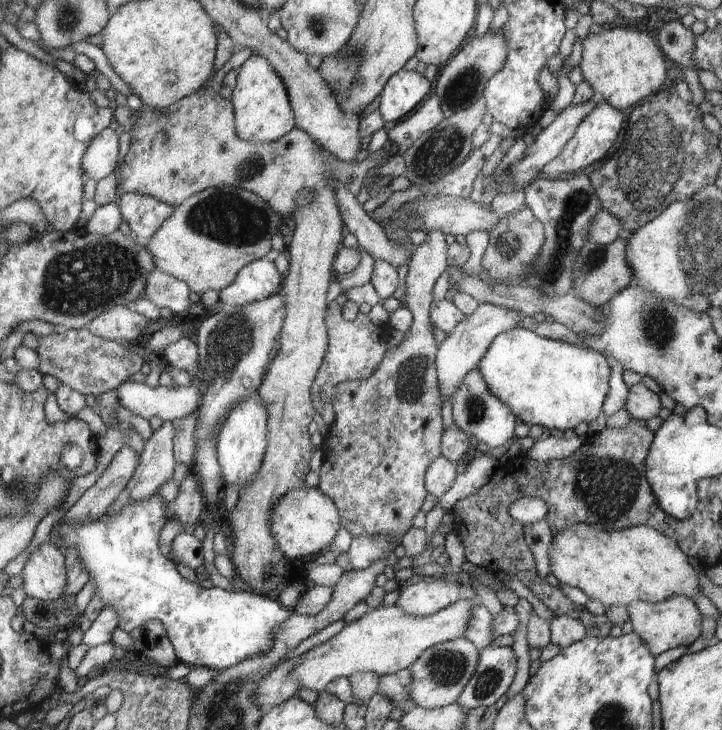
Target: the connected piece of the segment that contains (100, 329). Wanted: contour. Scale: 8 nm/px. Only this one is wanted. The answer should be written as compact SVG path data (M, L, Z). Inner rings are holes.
M116 305L114 308L103 312L100 316L92 319L86 328L94 336L108 339L109 341L128 340L135 343L136 338L146 328L148 320L144 315L136 312L133 308L124 305Z

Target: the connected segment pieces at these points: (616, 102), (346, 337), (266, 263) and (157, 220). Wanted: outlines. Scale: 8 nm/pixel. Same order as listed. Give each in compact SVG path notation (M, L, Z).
M616 26L603 29L598 34L589 34L582 41L583 53L579 67L583 80L592 86L594 92L614 108L630 111L640 103L644 104L652 94L662 89L666 82L666 60L658 44L644 32Z
M337 290L331 302L331 311L328 311L327 328L331 329L331 351L326 354L322 366L319 368L319 374L316 375L316 384L312 387L312 400L316 412L322 415L328 427L334 422L335 412L330 403L326 404L322 401L322 386L326 386L328 383L337 385L354 379L367 379L374 374L388 351L386 342L378 340L380 326L374 324L368 315L359 312L354 320L345 320L341 311L345 301L344 292Z
M266 257L255 260L235 276L234 282L219 292L220 306L242 307L267 299L281 290L280 284L282 275L271 260Z
M124 193L118 204L123 220L132 229L131 234L142 242L148 242L175 212L174 206L159 201L156 197L141 195L140 193Z

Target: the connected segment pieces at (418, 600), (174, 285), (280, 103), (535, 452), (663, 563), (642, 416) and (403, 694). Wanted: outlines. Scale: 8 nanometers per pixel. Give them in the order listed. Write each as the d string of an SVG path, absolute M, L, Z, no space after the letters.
M441 578L430 582L422 580L409 586L401 584L399 589L399 597L395 605L415 617L436 614L457 600L470 599L470 596L474 596L471 585L445 582Z
M156 270L147 276L144 298L160 308L168 308L174 314L181 314L193 303L189 299L189 288L184 281L171 274Z
M253 54L239 67L229 99L234 105L236 132L245 141L274 142L296 128L290 93L274 66L263 56Z
M552 435L546 439L536 441L526 456L539 460L563 459L574 454L586 441L587 435L576 435L571 439L557 438Z
M576 523L553 536L550 553L551 573L562 584L580 588L587 598L602 602L605 607L622 605L627 607L636 601L657 603L674 595L698 598L702 587L700 576L694 566L686 560L686 553L671 537L646 525L636 525L619 531L596 530L589 524Z
M638 383L629 388L625 405L623 406L636 420L646 421L658 416L662 401L658 394L648 389L644 384Z
M409 669L395 672L391 675L384 675L379 678L379 692L396 707L407 711L414 702L411 697L412 673Z

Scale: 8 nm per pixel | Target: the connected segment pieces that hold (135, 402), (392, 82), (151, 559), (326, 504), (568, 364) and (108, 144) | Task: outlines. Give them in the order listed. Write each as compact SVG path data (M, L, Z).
M138 381L123 382L115 389L119 404L126 407L132 414L150 420L152 416L158 416L163 421L175 421L199 411L203 392L194 382L185 387L151 387L147 383Z
M406 69L392 75L380 94L380 114L385 122L406 118L430 92L432 84L415 70Z
M154 494L140 502L127 504L115 517L103 514L100 519L83 521L78 525L58 522L50 533L50 542L64 553L67 546L78 549L78 556L89 572L89 579L96 579L95 595L102 598L104 606L115 608L119 626L127 633L130 634L150 619L158 619L173 644L178 662L189 664L190 668L206 667L221 671L268 652L274 643L275 628L288 620L292 612L283 608L276 599L271 600L260 594L220 590L220 587L200 588L198 582L186 582L178 574L176 566L164 554L160 554L158 534L162 526L164 501Z
M302 487L288 491L278 504L275 504L271 516L271 531L274 533L276 542L288 558L306 558L314 556L325 550L326 546L332 544L334 536L340 530L342 522L338 516L335 501L326 496L316 487Z
M518 327L500 333L488 347L477 368L494 396L514 410L514 414L528 426L538 424L550 430L568 430L579 422L589 423L599 418L610 394L612 368L604 354L580 345L571 345L541 337L531 329Z
M114 125L106 127L92 139L91 146L83 156L82 168L90 180L99 181L101 178L115 172L120 164L118 149L119 134Z

